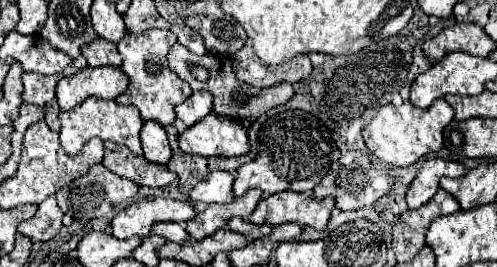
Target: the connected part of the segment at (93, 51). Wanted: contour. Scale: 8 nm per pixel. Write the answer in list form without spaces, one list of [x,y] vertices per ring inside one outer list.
[[[101,37],[87,43],[87,47],[83,47],[81,55],[87,59],[89,67],[103,67],[103,65],[121,67],[121,61],[123,61],[117,51],[117,45],[111,41],[105,41]]]

